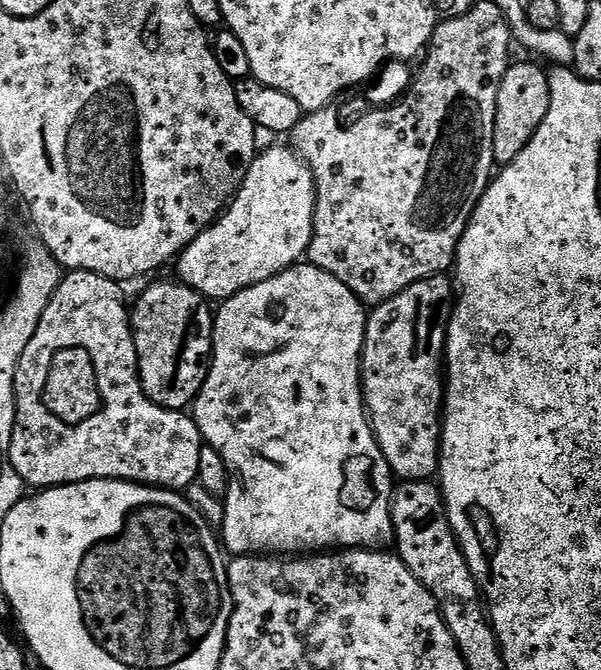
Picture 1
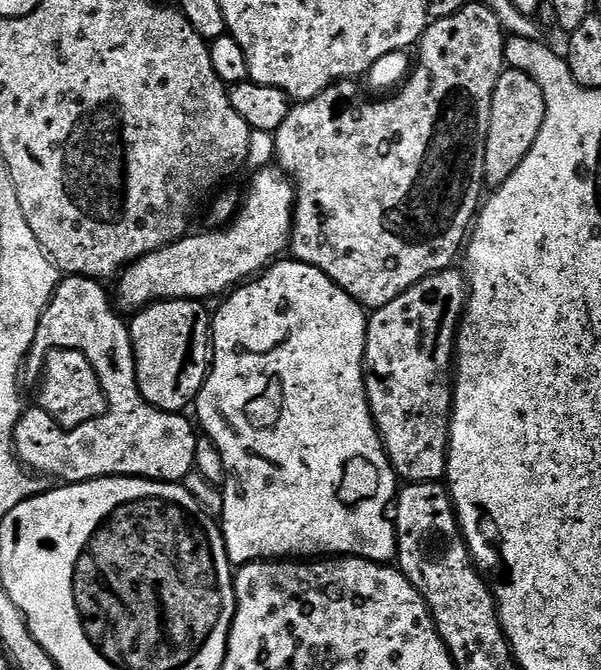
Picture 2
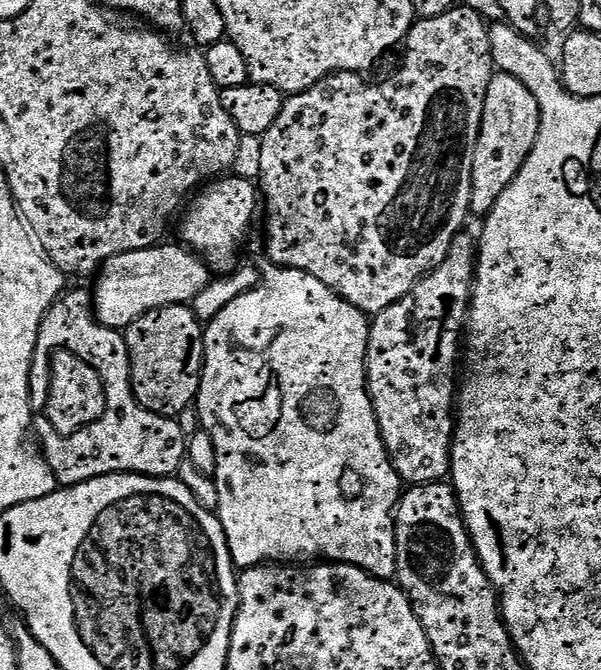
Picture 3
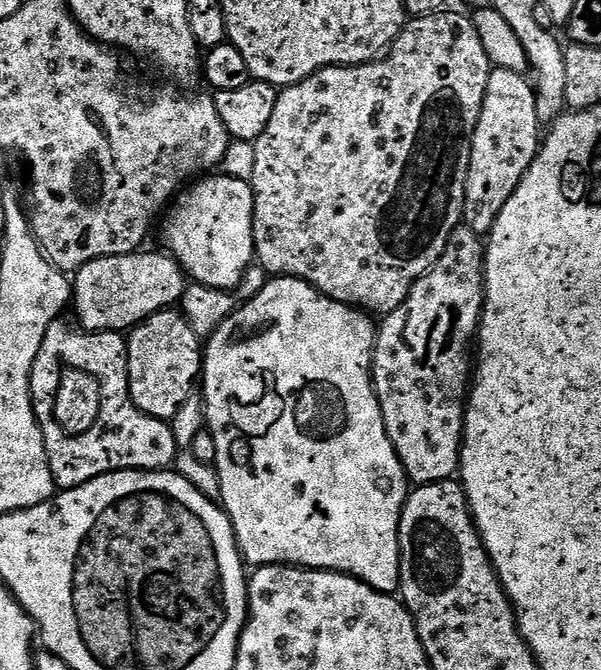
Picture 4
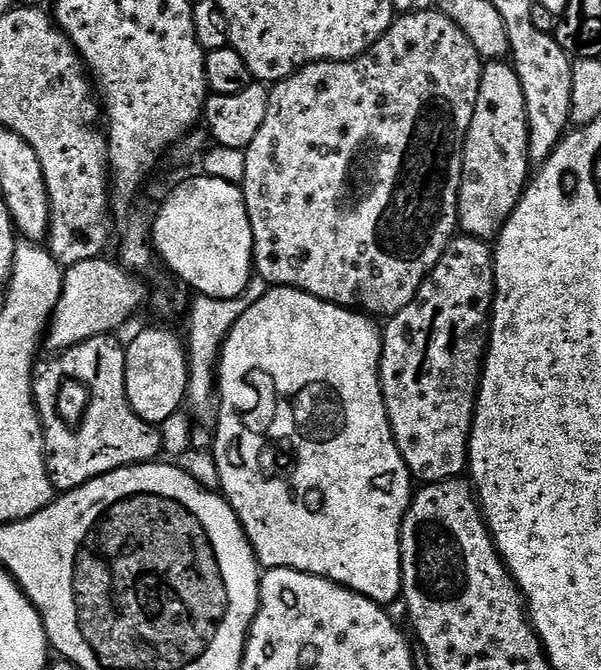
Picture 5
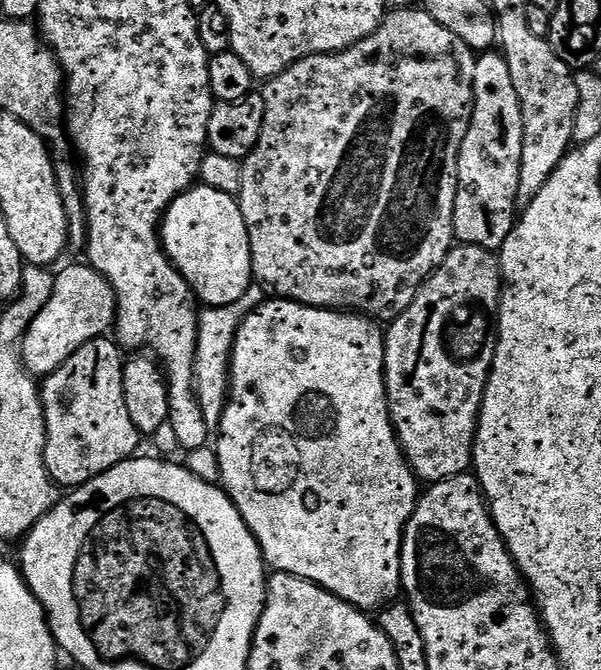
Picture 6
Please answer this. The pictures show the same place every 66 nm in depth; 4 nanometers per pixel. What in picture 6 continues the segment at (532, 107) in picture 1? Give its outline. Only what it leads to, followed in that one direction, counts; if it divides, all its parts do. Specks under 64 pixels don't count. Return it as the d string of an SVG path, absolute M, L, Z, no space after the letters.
M499 51L479 53L474 66L472 121L458 154L458 186L454 198L452 230L459 243L493 250L503 248L506 238L510 238L512 233L512 225L518 219L518 174L521 166L522 106L518 102L518 90L514 90L514 78L510 78L510 66L506 66L506 58Z

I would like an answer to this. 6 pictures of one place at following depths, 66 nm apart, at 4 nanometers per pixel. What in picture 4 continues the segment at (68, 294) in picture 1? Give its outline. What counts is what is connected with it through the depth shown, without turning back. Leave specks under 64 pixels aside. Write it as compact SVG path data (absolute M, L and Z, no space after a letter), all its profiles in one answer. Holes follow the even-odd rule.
M67 319L55 320L46 330L46 338L42 342L42 350L34 358L34 366L30 370L30 398L36 420L42 430L42 438L46 446L46 454L50 462L52 477L56 480L57 489L77 488L99 476L111 472L158 472L168 470L176 463L176 438L171 423L159 420L134 406L128 381L128 342L118 332L85 332L71 328ZM67 366L86 371L101 384L101 412L90 430L81 436L68 436L62 426L55 420L55 394L59 386L62 369Z

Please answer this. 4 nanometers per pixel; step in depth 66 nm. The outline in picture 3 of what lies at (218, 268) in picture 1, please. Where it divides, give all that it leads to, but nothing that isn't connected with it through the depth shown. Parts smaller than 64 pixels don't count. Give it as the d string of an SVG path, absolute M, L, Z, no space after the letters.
M168 243L123 252L107 260L99 269L95 277L94 307L97 318L107 328L129 328L146 313L153 312L155 308L165 308L168 304L191 305L192 300L198 298L198 294L202 294L202 290L212 283L214 276L208 273L210 268L204 257L183 243Z

